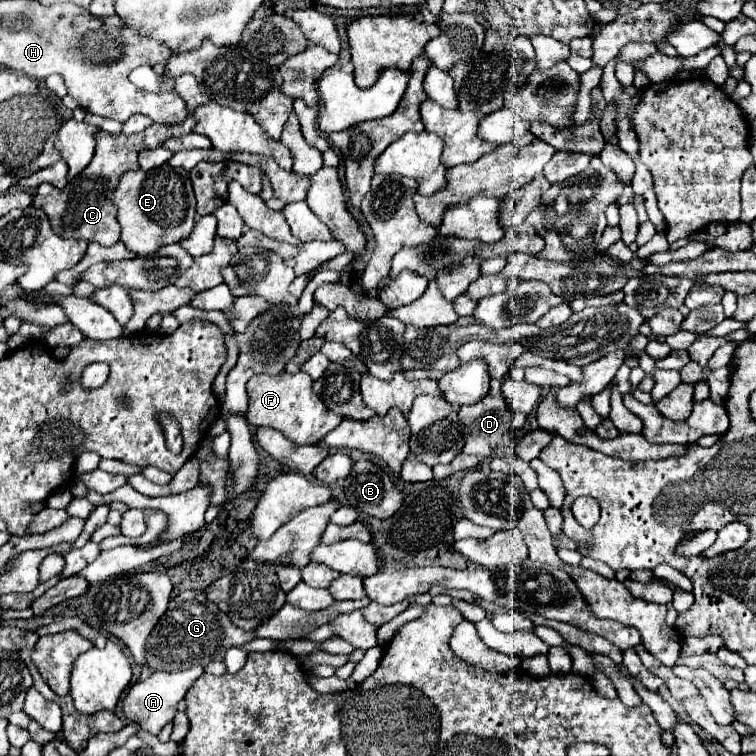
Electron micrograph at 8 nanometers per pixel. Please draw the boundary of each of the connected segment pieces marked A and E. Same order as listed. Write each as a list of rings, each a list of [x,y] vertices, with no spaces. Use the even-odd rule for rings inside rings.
[[[192,667],[186,671],[178,671],[178,673],[166,673],[166,671],[156,671],[152,673],[146,681],[138,681],[130,687],[130,691],[124,697],[124,715],[132,721],[138,723],[140,729],[146,729],[154,735],[160,733],[160,729],[170,723],[176,715],[176,705],[180,699],[184,699],[186,691],[192,687],[192,683],[202,675],[202,667]]]
[[[168,163],[152,171],[140,169],[124,173],[112,201],[118,207],[118,223],[122,227],[120,241],[136,255],[148,255],[162,245],[178,243],[190,235],[196,223],[196,199],[190,177],[184,169],[172,169]]]

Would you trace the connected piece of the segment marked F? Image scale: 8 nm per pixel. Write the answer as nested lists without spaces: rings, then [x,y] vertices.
[[[286,371],[278,375],[258,375],[248,381],[248,397],[250,407],[246,419],[254,427],[274,427],[284,437],[292,439],[298,445],[306,443],[320,443],[340,421],[342,417],[328,411],[322,399],[312,391],[310,375],[298,371],[290,375]]]

